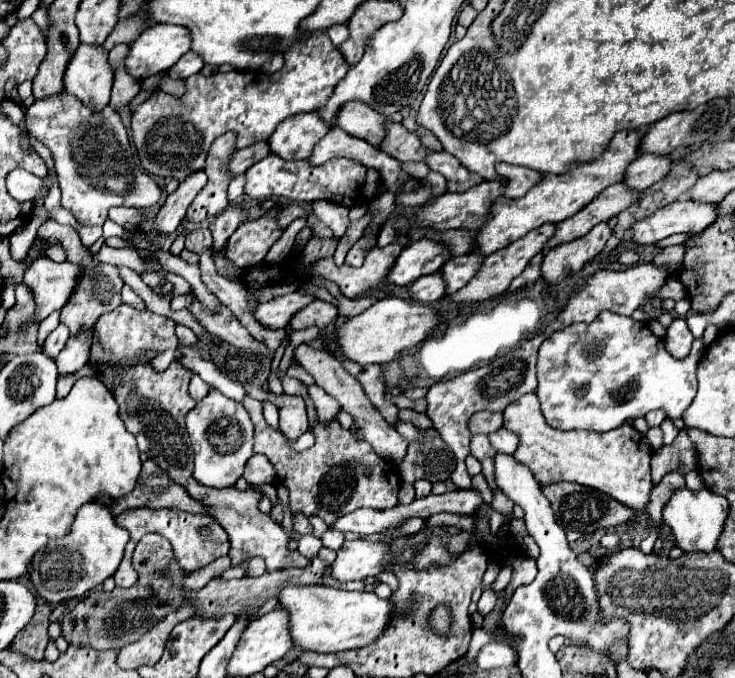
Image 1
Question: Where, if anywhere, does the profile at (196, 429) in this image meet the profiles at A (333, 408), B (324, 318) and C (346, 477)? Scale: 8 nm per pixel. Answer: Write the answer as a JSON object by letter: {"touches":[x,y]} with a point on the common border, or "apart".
{"A":"apart","B":"apart","C":{"touches":[253,424]}}

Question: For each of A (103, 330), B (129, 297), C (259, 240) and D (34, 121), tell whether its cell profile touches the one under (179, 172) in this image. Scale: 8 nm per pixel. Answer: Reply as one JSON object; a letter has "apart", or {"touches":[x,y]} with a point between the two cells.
{"A":"apart","B":"apart","C":"apart","D":{"touches":[140,164]}}

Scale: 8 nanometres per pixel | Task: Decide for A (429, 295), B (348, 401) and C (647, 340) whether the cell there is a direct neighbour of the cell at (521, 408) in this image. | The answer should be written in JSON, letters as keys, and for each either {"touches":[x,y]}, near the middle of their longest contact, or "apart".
{"A":"apart","B":"apart","C":{"touches":[569,429]}}

